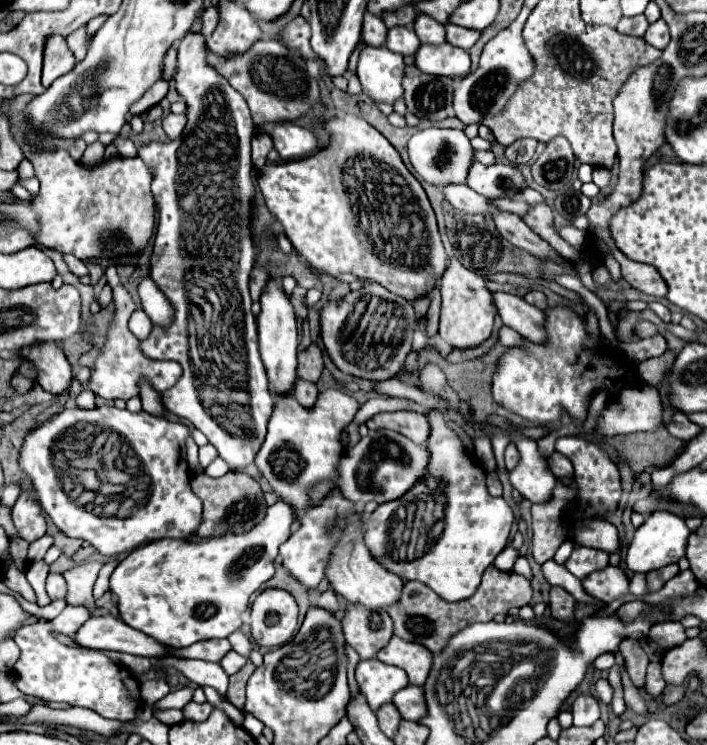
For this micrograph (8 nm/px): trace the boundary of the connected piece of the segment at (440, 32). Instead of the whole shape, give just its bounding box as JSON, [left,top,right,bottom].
[414,15,446,45]

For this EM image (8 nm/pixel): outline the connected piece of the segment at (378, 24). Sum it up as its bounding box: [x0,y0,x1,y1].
[362,11,386,47]

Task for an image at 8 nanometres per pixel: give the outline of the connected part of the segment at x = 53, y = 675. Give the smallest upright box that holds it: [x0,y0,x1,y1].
[12,605,140,721]

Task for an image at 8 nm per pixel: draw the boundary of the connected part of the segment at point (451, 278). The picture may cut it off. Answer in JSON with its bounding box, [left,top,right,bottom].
[440,259,496,347]

